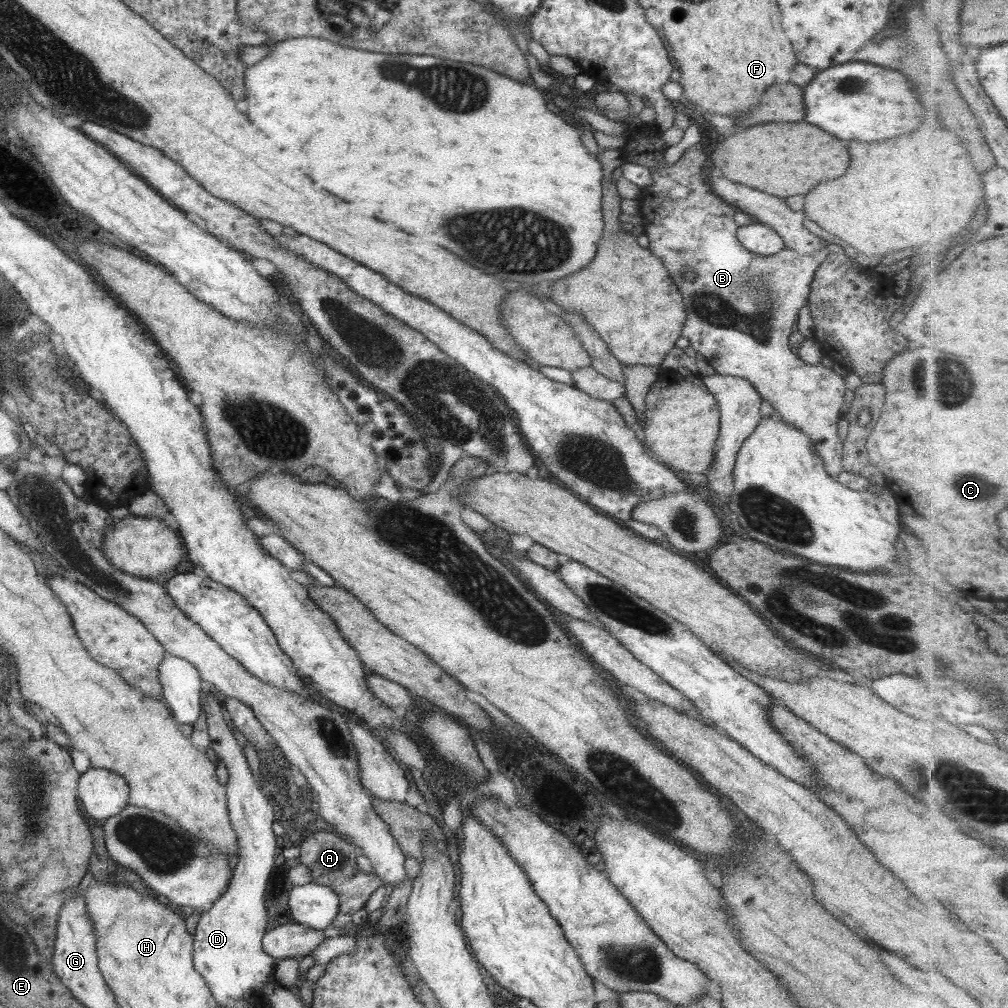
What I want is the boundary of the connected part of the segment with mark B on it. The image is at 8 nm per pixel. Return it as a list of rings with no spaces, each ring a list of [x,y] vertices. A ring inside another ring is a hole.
[[[651,127],[649,130],[641,128],[637,132],[636,146],[632,150],[622,151],[622,160],[645,166],[649,170],[651,184],[639,192],[637,212],[643,223],[639,231],[647,236],[649,252],[661,260],[683,300],[685,322],[681,326],[680,338],[687,339],[688,346],[701,354],[715,373],[748,380],[760,398],[771,404],[774,414],[810,438],[815,452],[824,462],[825,472],[837,481],[838,474],[843,470],[842,440],[837,437],[839,417],[844,410],[843,378],[823,365],[805,364],[797,355],[793,355],[788,346],[789,336],[795,331],[797,313],[807,301],[811,280],[819,265],[813,260],[813,256],[799,254],[788,248],[769,256],[745,250],[736,237],[738,226],[733,221],[733,214],[737,209],[713,194],[706,179],[710,162],[701,149],[701,143],[687,147],[681,157],[671,165],[663,164],[666,147],[661,133],[651,130]],[[686,268],[693,270],[695,274],[690,283],[683,278]]]

